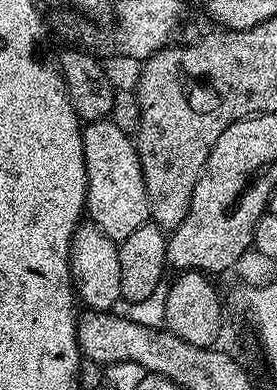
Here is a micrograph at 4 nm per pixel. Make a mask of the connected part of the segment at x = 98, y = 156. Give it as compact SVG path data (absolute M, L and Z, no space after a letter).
M103 118L100 122L89 122L82 127L83 132L83 155L85 156L85 176L87 177L87 204L85 207L86 217L90 225L95 226L109 240L115 243L125 241L137 228L148 225L151 217L149 208L149 196L145 192L145 176L141 172L141 160L135 151L132 135L127 134L117 124L113 124L110 118Z

